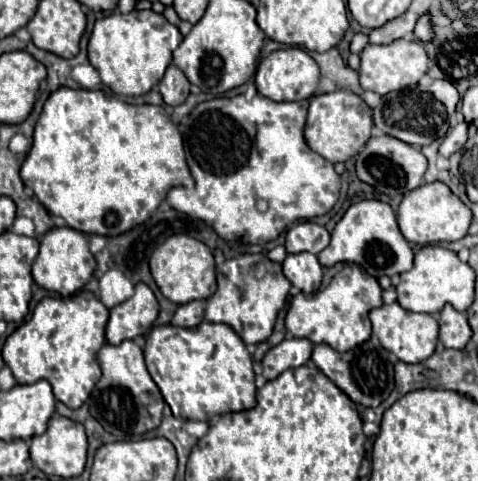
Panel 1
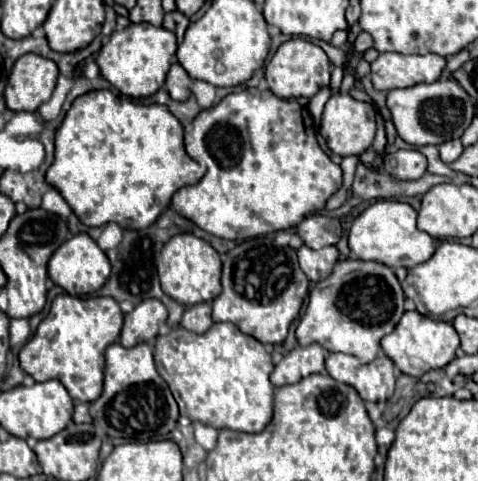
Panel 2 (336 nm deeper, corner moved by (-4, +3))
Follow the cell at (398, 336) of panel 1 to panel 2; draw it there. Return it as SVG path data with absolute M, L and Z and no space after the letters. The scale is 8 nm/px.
M405 311L399 325L393 329L393 333L383 337L381 347L383 347L385 355L391 357L393 363L403 373L407 373L411 377L421 377L423 373L431 371L431 369L445 367L455 357L455 351L459 347L459 335L451 323L433 321L425 315L419 315L417 311Z

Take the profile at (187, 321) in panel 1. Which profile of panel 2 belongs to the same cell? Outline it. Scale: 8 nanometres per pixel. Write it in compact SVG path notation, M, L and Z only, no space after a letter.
M197 303L191 307L185 307L181 327L193 331L193 333L205 333L213 325L211 319L211 303Z

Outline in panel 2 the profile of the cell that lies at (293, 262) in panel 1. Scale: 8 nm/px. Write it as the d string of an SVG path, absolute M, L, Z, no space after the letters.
M305 245L297 251L297 255L299 255L299 265L303 273L309 277L309 281L327 279L339 257L337 247L323 247L319 251L313 251Z

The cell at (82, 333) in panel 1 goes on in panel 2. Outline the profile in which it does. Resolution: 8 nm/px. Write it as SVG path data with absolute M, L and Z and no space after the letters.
M57 295L51 303L49 315L41 321L33 339L19 351L21 369L35 381L61 381L73 401L95 401L103 389L105 347L119 339L121 327L123 313L113 297Z

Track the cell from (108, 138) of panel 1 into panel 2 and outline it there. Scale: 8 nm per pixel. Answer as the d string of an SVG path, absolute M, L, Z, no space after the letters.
M101 89L77 97L65 113L55 133L55 161L47 169L47 183L63 195L79 221L89 227L117 223L123 229L145 229L169 207L179 187L193 185L203 175L205 169L185 153L181 123L167 113L165 105L146 105L127 97L121 99L109 89Z

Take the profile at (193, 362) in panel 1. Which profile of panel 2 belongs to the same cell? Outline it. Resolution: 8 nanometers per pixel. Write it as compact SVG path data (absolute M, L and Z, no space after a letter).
M213 323L211 329L205 333L191 333L183 327L171 329L165 337L157 337L153 357L159 375L167 381L177 401L180 415L189 417L191 421L199 421L215 429L233 429L245 433L259 433L271 421L273 415L273 385L269 381L269 375L273 371L271 355L265 351L263 343L239 331L239 327L235 327L233 323Z

